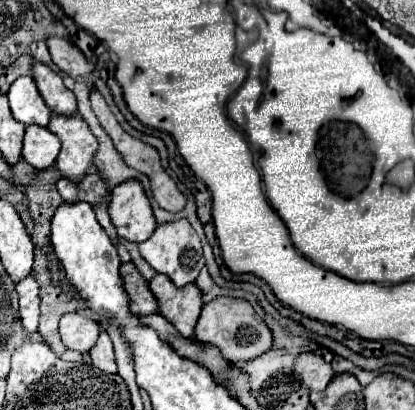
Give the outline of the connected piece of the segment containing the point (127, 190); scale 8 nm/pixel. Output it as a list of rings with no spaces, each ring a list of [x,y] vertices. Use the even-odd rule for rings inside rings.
[[[127,180],[111,190],[109,216],[117,234],[129,242],[145,242],[157,228],[151,204],[137,180]]]

